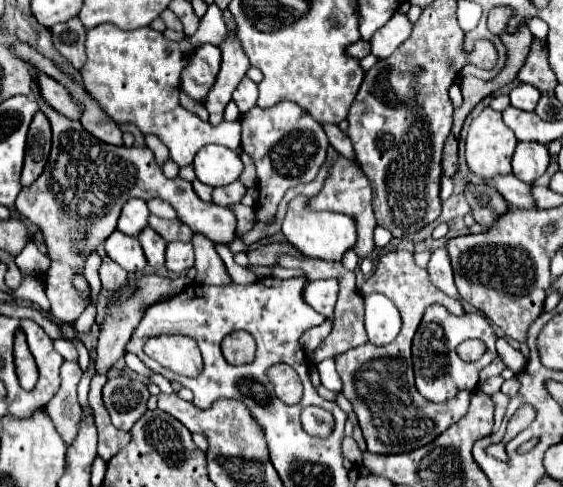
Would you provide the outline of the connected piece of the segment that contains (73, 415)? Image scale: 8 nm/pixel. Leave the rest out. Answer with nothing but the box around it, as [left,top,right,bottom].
[47,362,83,446]

